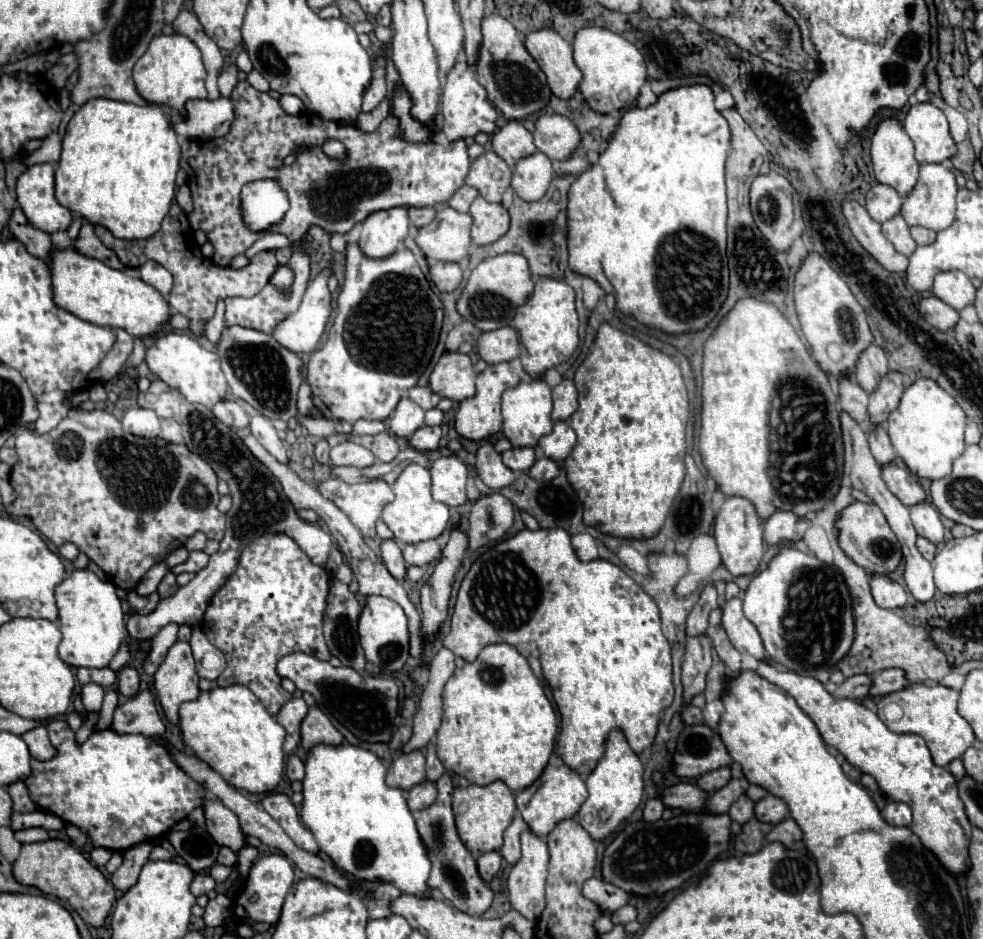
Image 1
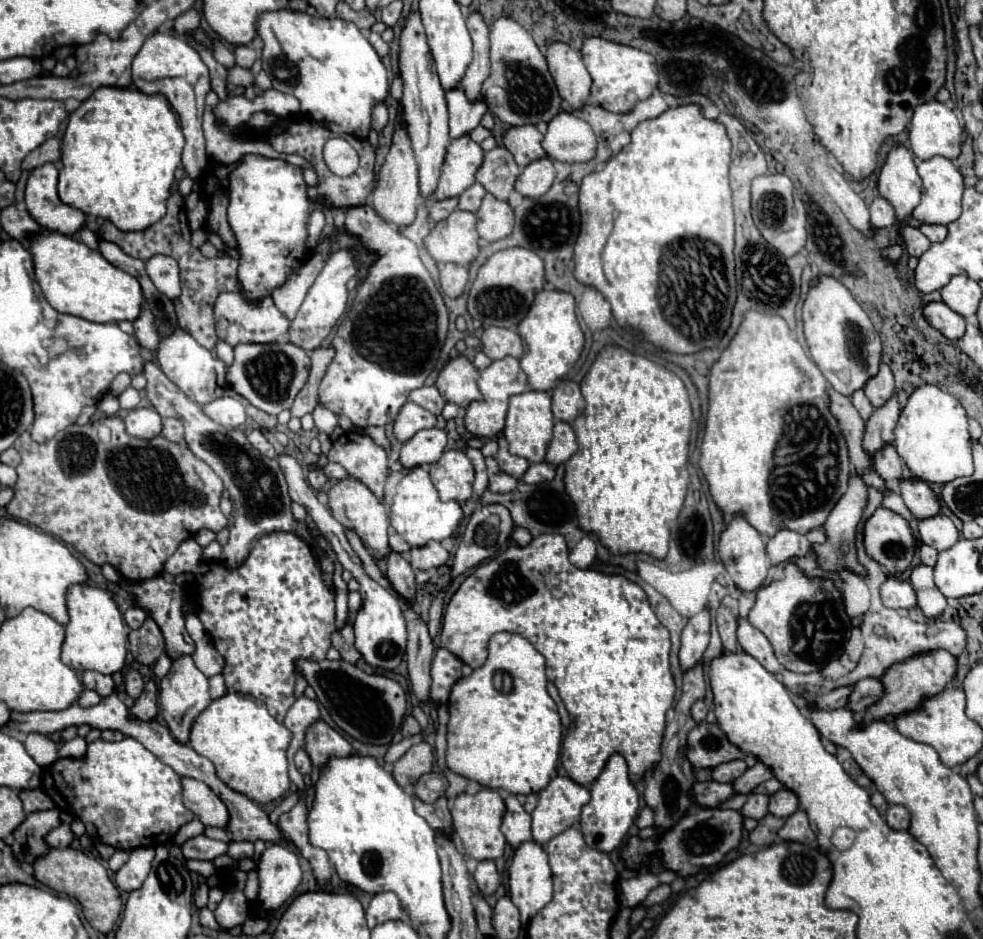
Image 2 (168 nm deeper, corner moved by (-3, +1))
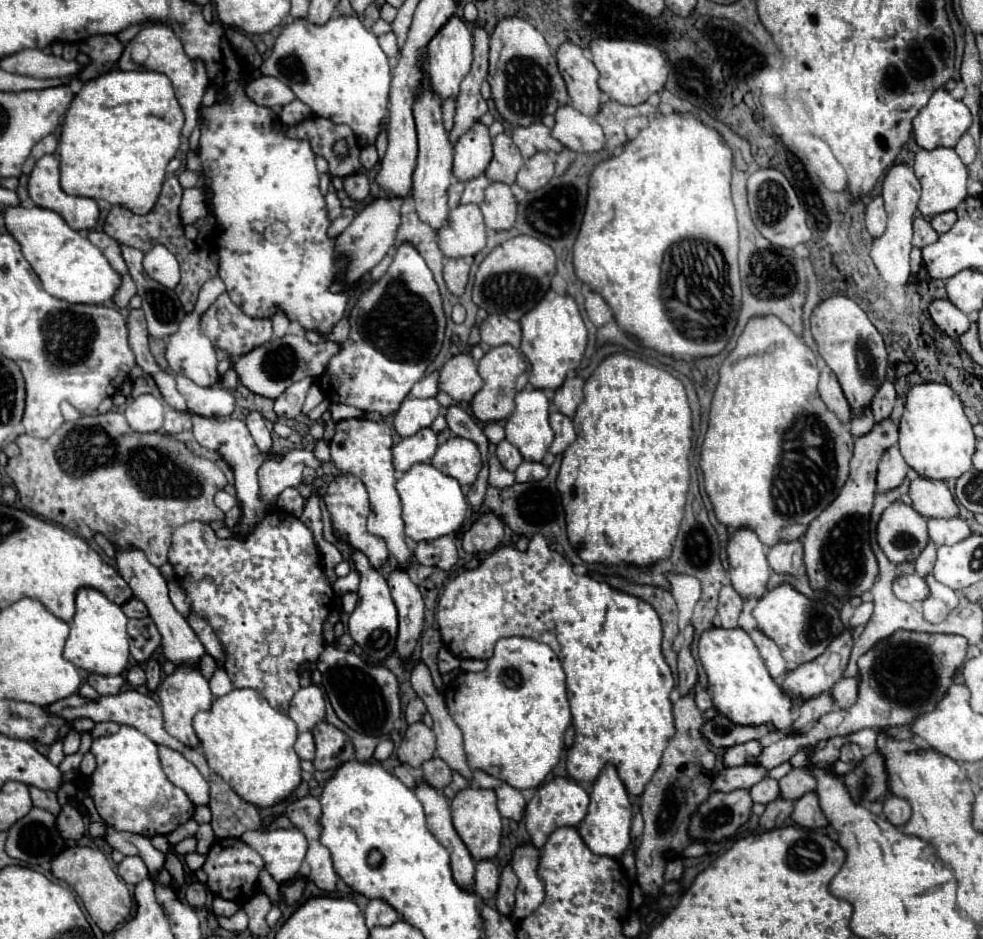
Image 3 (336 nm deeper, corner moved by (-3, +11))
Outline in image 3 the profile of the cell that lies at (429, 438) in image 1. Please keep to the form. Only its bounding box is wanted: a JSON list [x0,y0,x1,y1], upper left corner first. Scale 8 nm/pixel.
[392,429,438,471]

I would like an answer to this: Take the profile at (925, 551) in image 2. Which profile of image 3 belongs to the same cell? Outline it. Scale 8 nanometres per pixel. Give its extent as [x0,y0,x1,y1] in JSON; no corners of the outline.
[914,541,936,577]

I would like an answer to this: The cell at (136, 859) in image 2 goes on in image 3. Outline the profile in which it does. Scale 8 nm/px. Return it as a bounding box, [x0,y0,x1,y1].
[118,855,148,885]

